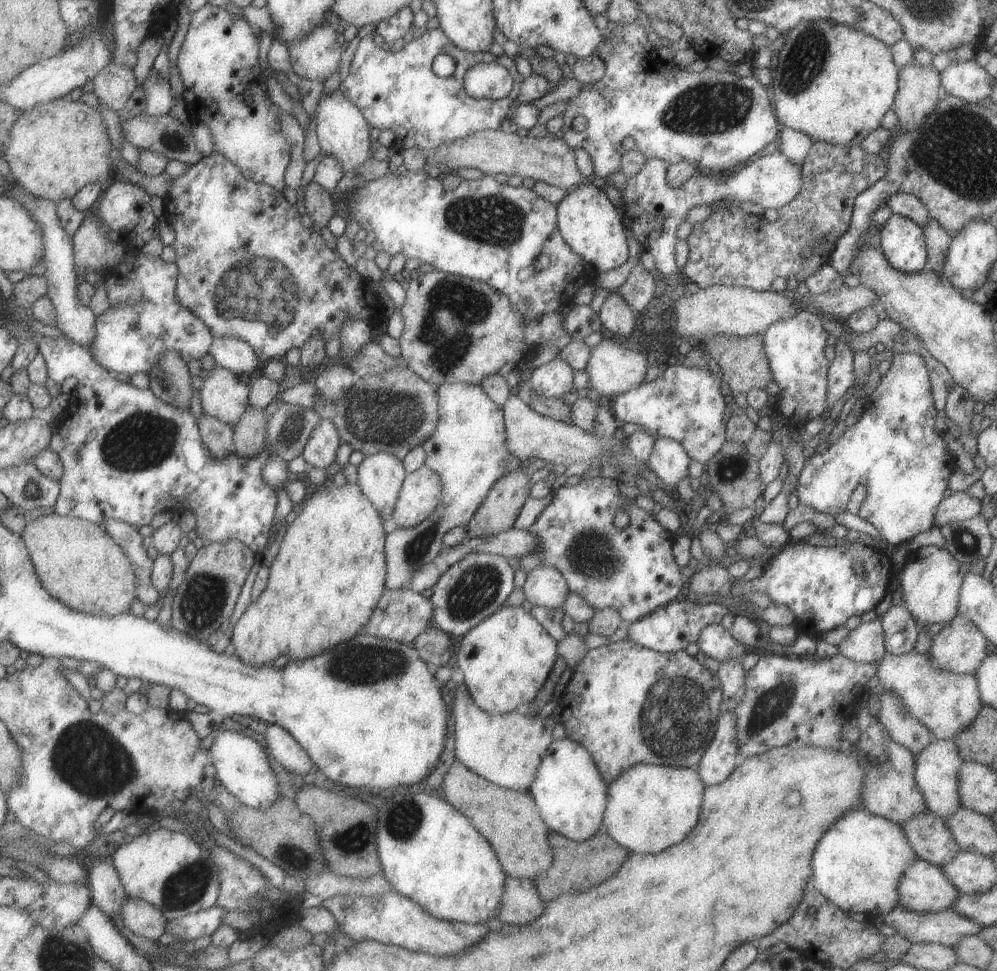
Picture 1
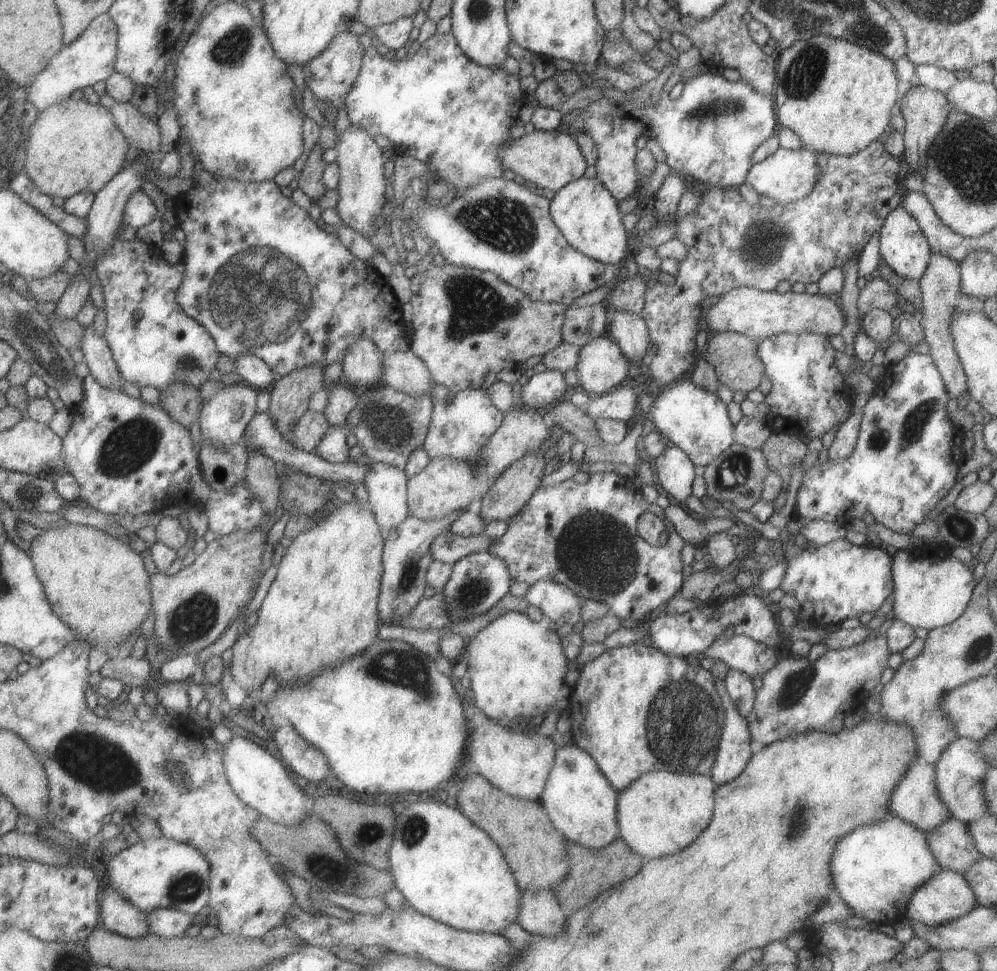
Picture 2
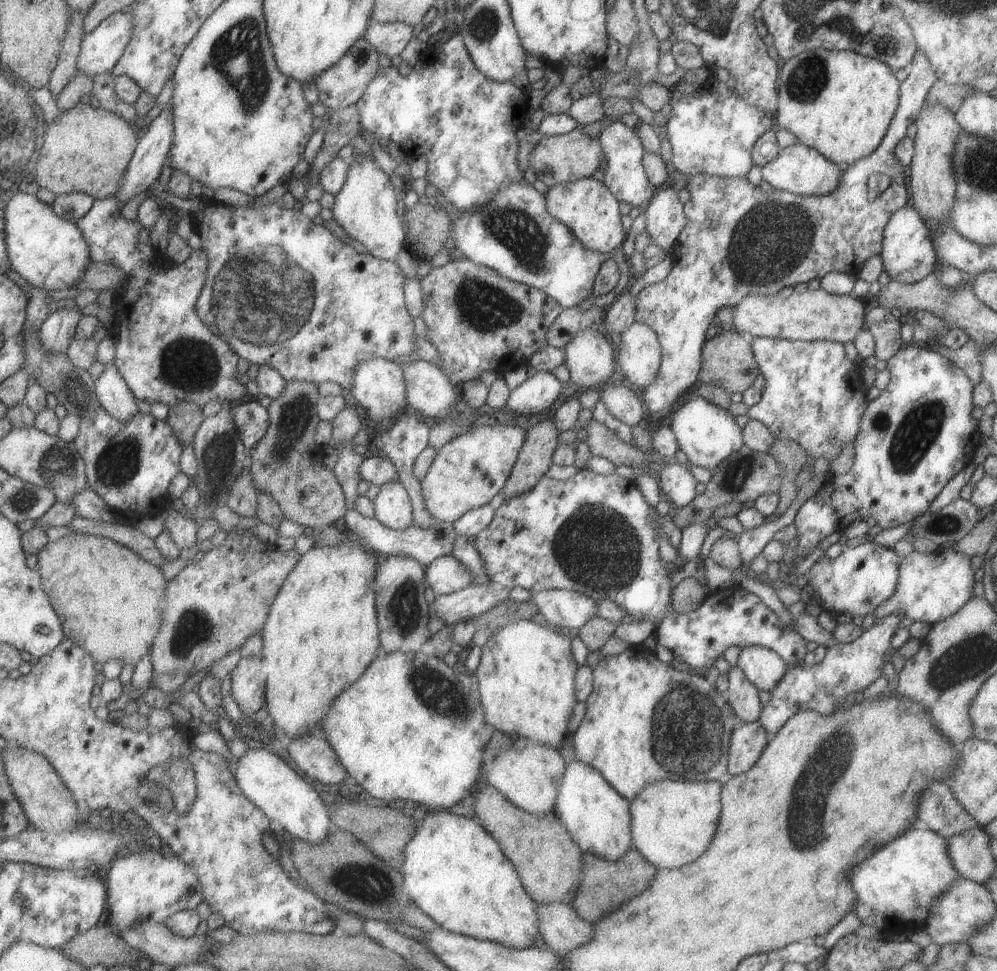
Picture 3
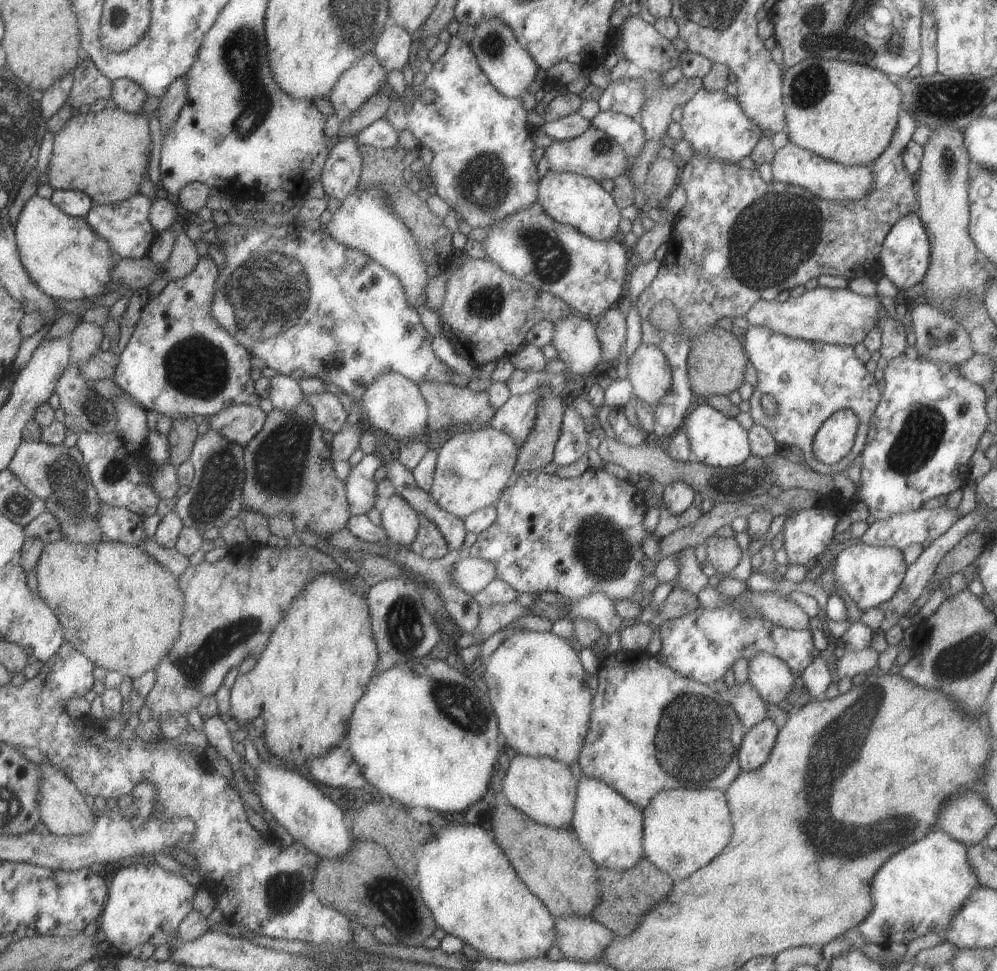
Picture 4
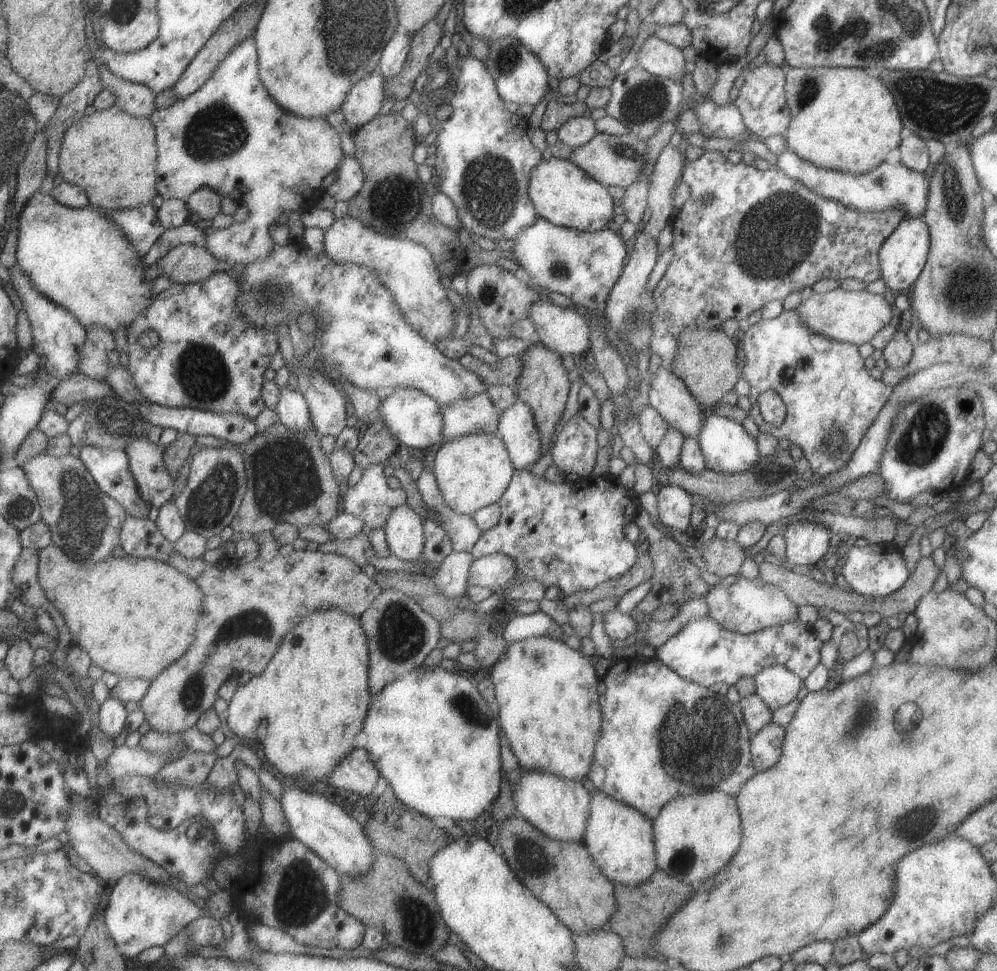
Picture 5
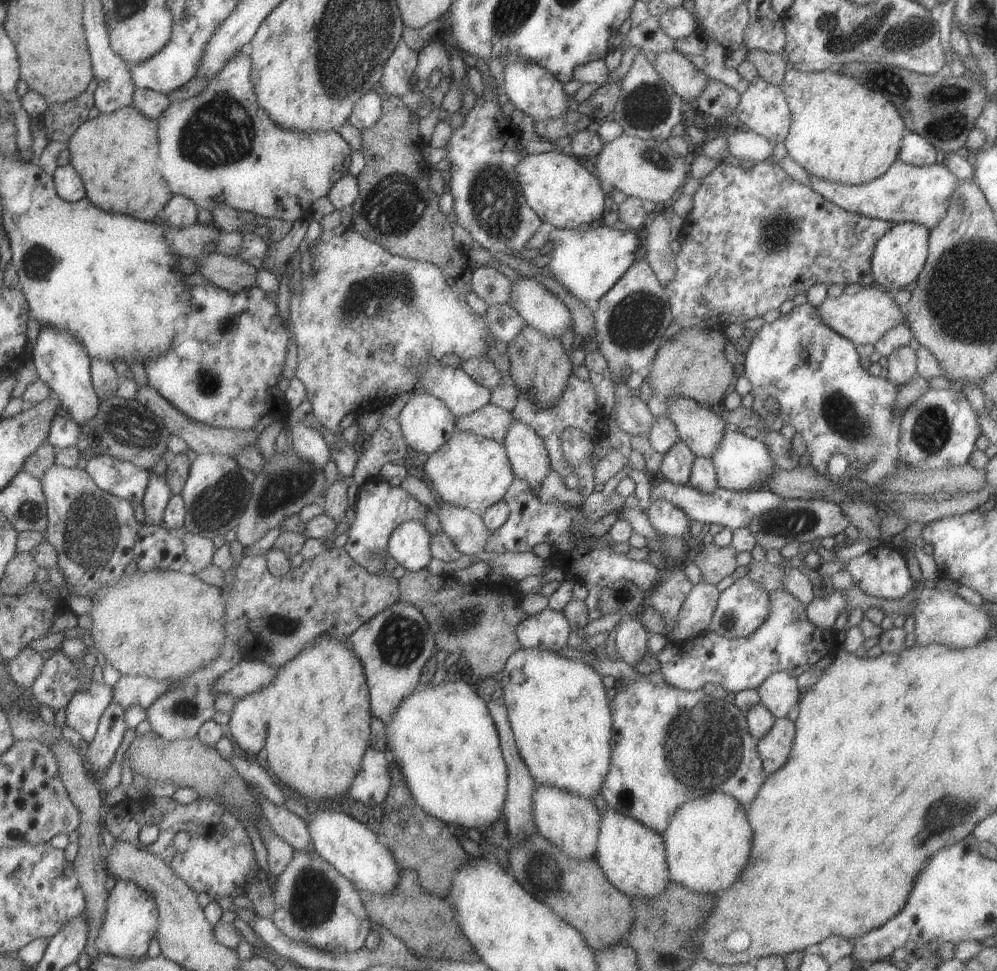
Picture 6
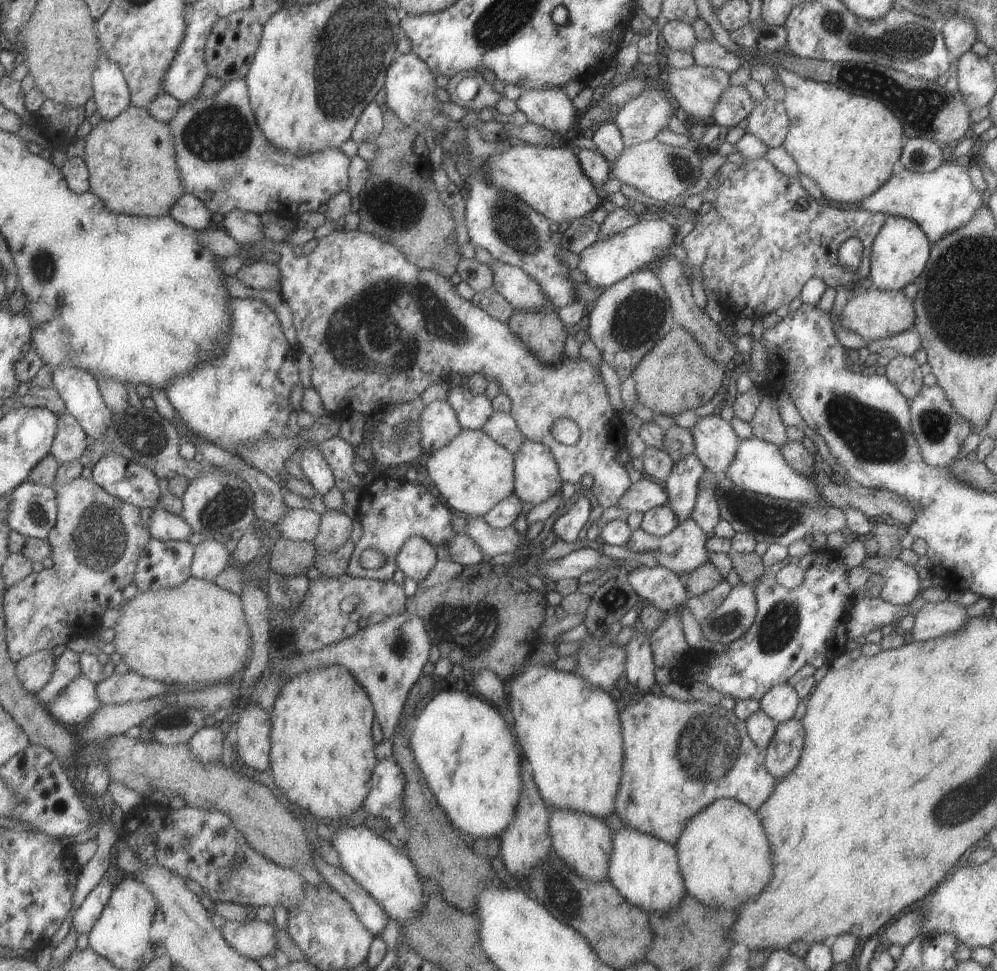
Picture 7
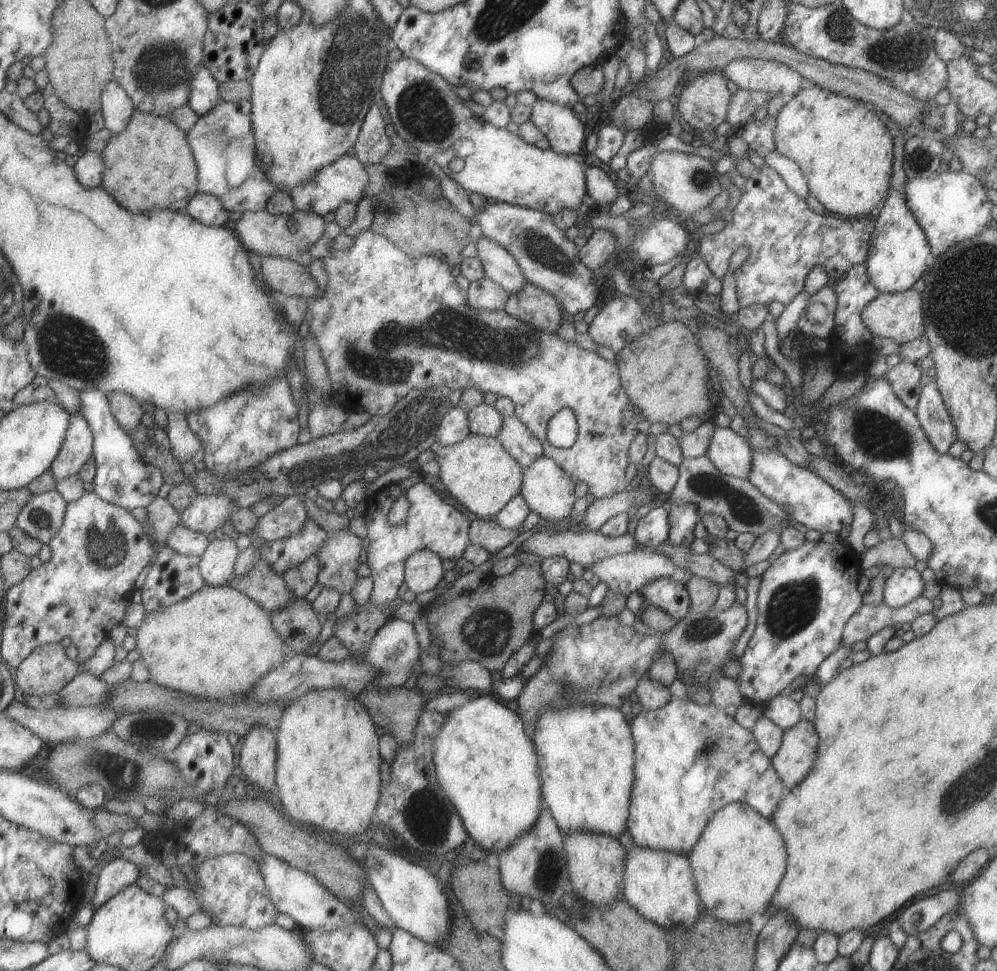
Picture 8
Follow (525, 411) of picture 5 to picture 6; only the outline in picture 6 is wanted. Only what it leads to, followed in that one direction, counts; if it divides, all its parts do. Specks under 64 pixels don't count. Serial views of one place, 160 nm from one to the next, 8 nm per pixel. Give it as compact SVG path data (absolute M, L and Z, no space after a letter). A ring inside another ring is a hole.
M512 420L502 444L514 476L519 480L526 481L531 488L539 486L541 481L549 474L551 468L547 449L537 433L532 428L525 426L521 421Z

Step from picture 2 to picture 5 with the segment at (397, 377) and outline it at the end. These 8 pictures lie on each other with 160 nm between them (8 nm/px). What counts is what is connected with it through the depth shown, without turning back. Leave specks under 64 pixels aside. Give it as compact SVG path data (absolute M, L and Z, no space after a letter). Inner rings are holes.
M486 392L472 396L470 399L459 399L451 405L440 405L442 412L442 435L445 440L459 435L478 435L483 433L497 433L500 413L493 406Z

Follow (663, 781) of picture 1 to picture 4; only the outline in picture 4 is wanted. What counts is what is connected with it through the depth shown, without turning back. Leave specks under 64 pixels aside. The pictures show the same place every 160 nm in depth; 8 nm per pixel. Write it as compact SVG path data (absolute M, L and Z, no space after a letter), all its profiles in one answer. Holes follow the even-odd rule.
M661 790L649 800L642 815L644 857L672 880L687 878L691 872L713 860L725 848L732 834L729 809L721 790Z

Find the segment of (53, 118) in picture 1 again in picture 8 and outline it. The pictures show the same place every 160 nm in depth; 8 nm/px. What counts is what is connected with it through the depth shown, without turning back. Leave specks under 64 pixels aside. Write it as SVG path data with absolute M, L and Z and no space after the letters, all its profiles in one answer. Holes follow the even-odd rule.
M134 110L125 130L111 134L104 150L100 152L104 160L103 188L132 213L163 209L185 212L187 203L197 193L196 164L185 138L186 134L169 117Z

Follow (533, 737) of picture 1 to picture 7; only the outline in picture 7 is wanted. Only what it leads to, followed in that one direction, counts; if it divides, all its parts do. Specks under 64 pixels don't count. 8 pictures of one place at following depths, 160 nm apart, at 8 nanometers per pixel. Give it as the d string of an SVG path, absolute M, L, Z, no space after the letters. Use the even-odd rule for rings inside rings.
M565 809L548 810L548 833L552 850L577 876L598 883L608 879L608 862L612 851L612 830L605 820Z

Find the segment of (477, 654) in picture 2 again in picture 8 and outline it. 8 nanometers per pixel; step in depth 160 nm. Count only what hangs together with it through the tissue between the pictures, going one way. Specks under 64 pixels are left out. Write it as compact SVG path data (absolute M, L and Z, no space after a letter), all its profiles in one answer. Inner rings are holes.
M568 706L544 709L536 718L535 728L525 728L537 755L543 807L552 812L562 836L583 831L609 835L618 840L619 834L626 829L634 775L634 742L629 718L619 709L608 706Z

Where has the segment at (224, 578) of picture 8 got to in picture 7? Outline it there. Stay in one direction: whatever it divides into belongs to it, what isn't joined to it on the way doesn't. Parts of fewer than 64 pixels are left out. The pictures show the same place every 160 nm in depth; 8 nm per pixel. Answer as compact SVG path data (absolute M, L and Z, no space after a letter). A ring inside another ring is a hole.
M206 538L194 546L190 573L195 578L212 581L228 566L230 556L224 544Z

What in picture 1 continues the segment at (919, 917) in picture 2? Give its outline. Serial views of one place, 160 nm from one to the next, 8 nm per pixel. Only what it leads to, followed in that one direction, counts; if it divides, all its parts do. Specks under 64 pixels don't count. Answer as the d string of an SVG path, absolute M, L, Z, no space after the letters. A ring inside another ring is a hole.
M919 858L903 871L897 892L899 907L920 913L951 909L960 895L937 865Z

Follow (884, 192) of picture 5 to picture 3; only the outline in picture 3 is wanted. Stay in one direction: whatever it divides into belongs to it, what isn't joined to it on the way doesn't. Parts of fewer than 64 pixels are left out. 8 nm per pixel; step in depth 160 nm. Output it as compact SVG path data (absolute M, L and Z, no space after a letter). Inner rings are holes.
M797 143L780 148L778 154L761 167L762 180L774 189L792 192L796 195L826 195L839 183L843 174L843 166L838 166L815 149Z

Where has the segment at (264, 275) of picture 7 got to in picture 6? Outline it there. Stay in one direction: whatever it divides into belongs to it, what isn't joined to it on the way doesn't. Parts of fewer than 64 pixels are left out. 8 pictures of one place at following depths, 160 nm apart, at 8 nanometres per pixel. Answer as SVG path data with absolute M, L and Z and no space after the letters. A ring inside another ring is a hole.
M219 251L197 258L199 271L209 284L236 293L256 285L257 269L241 257L228 257Z

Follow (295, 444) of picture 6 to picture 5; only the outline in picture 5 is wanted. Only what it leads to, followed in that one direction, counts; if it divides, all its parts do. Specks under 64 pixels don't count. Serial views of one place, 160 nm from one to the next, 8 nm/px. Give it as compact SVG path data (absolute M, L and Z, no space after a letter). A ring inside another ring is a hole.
M288 386L279 389L280 395L274 411L278 421L292 431L312 430L308 406L302 394Z

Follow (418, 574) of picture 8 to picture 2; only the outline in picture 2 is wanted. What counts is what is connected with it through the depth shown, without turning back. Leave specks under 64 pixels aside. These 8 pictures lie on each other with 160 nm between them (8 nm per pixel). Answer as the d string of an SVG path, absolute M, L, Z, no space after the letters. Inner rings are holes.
M372 461L363 480L368 492L367 507L381 530L388 532L409 516L406 482L403 471L388 464Z

